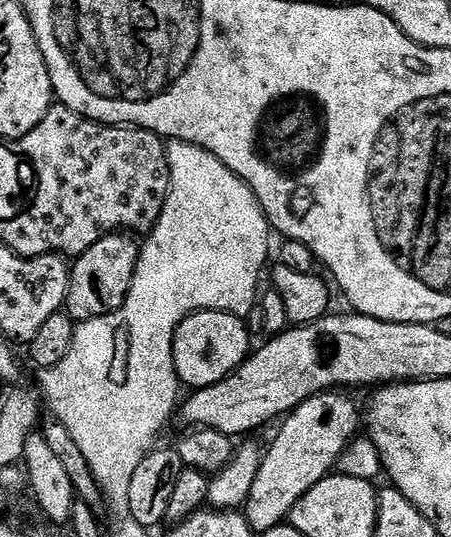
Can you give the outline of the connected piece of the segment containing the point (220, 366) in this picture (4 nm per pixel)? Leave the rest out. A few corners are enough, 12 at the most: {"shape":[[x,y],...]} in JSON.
{"shape":[[198,310],[176,330],[185,387],[218,384],[245,362],[245,319]]}

